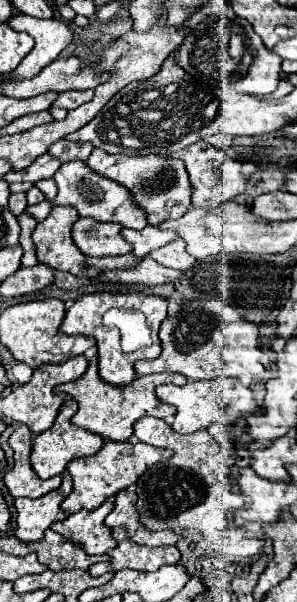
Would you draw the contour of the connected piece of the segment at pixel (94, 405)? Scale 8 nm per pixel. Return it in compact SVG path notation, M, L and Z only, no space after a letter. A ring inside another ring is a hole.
M93 356L89 360L89 368L87 368L87 376L75 380L73 384L67 382L63 386L57 386L59 392L69 394L71 398L77 400L79 410L75 412L75 416L71 418L73 426L79 426L83 430L89 430L97 436L101 436L103 440L113 440L113 442L127 442L131 438L133 432L133 422L143 418L143 416L155 416L161 420L169 420L175 416L175 406L169 406L165 402L161 402L155 396L155 388L159 384L185 384L187 378L179 376L179 374L153 374L153 376L139 376L131 386L107 386L97 372L97 358Z

